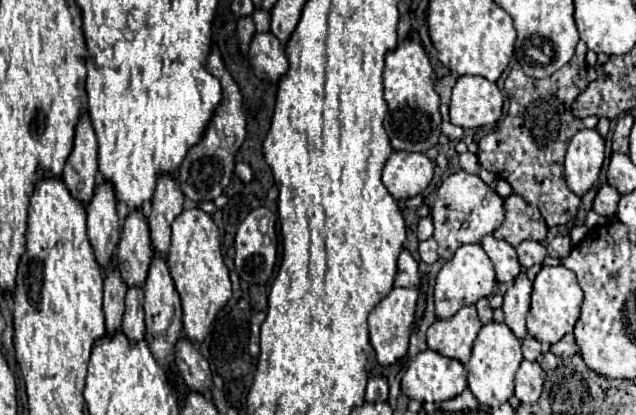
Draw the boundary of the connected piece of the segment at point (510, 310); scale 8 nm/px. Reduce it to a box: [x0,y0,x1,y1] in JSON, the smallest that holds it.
[502,271,532,337]

